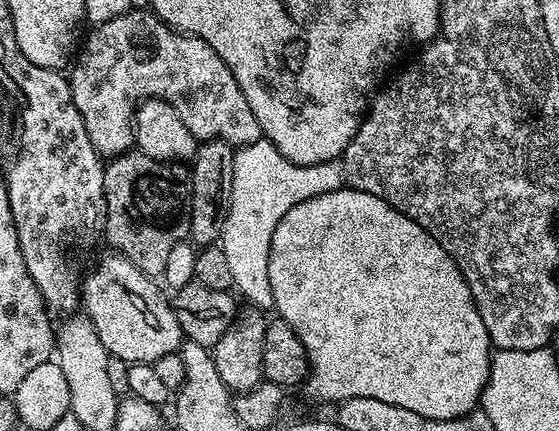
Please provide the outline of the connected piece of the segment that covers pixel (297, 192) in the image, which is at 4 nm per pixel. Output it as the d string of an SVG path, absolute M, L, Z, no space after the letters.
M260 140L235 150L230 197L225 202L221 245L233 271L233 287L255 304L259 312L275 305L269 288L269 248L275 225L287 209L314 194L338 190L344 185L343 167L338 161L316 162L298 166L290 162L272 142Z

